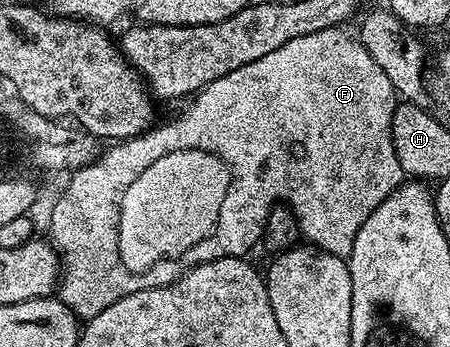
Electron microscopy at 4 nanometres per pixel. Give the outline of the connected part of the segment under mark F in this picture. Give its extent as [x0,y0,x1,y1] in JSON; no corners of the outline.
[48,27,404,321]

